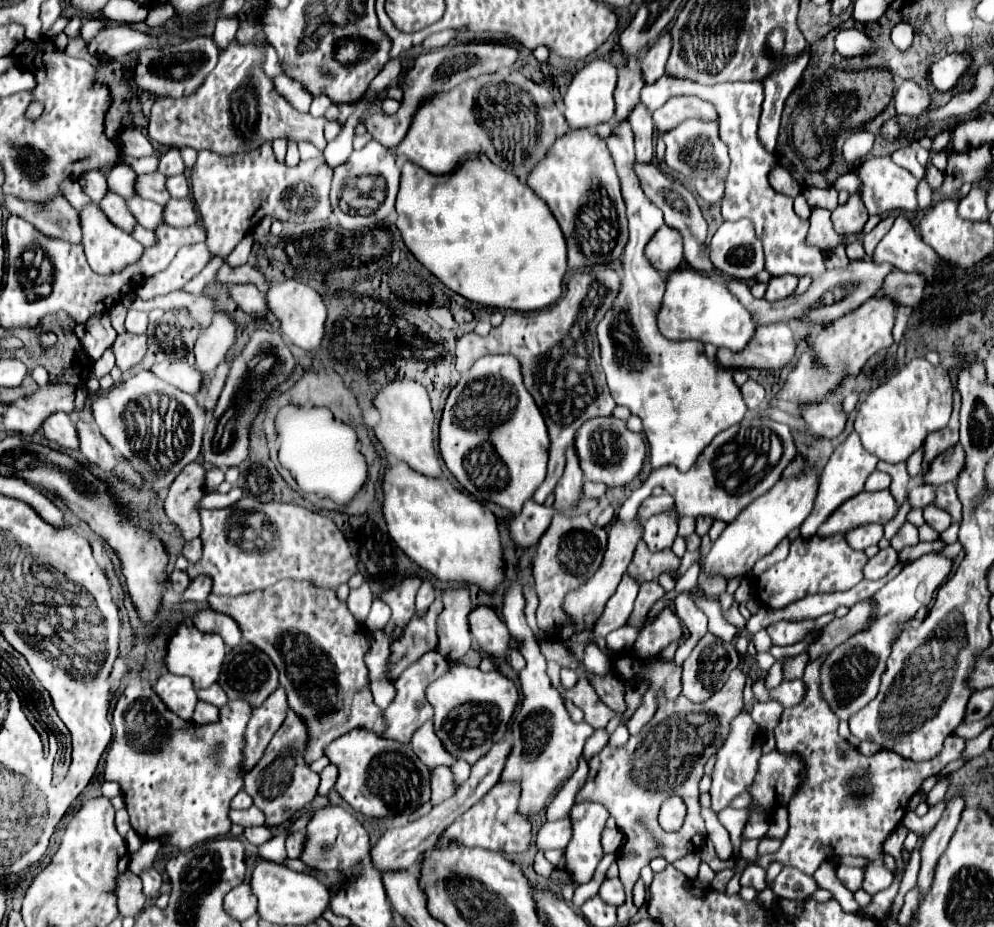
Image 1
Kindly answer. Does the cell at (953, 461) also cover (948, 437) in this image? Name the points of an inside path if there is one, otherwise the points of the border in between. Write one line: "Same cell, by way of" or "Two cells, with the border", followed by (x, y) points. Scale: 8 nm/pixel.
Two cells, with the border (923, 469), (926, 469), (928, 464), (934, 458), (937, 458), (937, 455), (959, 443)

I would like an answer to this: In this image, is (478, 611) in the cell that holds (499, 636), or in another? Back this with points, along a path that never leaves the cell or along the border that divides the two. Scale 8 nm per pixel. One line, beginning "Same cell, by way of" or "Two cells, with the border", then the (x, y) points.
Same cell, by way of (488, 619)

